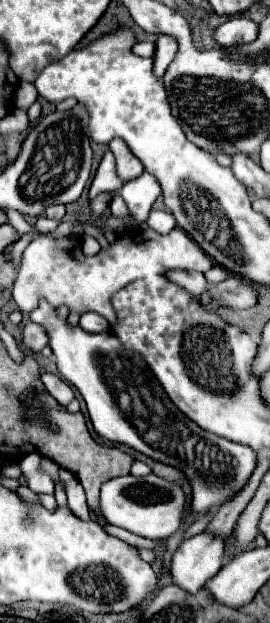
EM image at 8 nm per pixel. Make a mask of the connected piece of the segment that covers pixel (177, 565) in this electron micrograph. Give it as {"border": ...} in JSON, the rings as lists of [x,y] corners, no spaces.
{"border":[[[201,532],[193,538],[187,538],[173,556],[171,576],[173,582],[187,592],[197,592],[205,586],[213,574],[223,566],[225,538],[215,532]]]}

